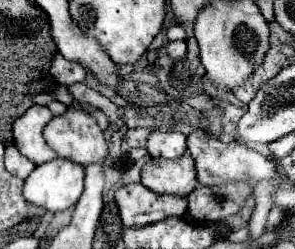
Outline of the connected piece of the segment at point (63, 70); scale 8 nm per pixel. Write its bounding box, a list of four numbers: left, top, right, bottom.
[50,53,86,85]

